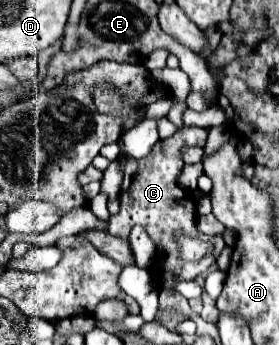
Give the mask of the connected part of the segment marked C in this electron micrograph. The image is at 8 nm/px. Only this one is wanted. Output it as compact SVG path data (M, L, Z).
M184 126L178 134L158 140L152 152L146 158L132 160L124 152L120 152L120 168L124 172L124 184L120 190L120 212L110 218L108 232L128 238L130 228L134 224L142 224L148 234L154 238L154 242L162 242L164 250L168 252L168 258L158 260L180 260L178 258L178 246L174 240L174 232L182 230L188 236L198 236L196 228L196 206L192 202L192 196L186 194L182 186L178 186L178 176L182 172L182 146L204 146L208 138L206 128L188 128Z

